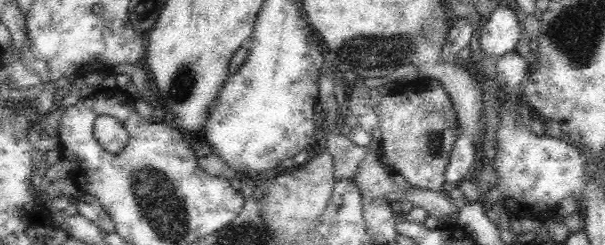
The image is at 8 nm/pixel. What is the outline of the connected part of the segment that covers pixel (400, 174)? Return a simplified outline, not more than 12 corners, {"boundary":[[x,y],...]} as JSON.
{"boundary":[[442,84],[384,96],[375,147],[395,178],[446,190],[461,127]]}

